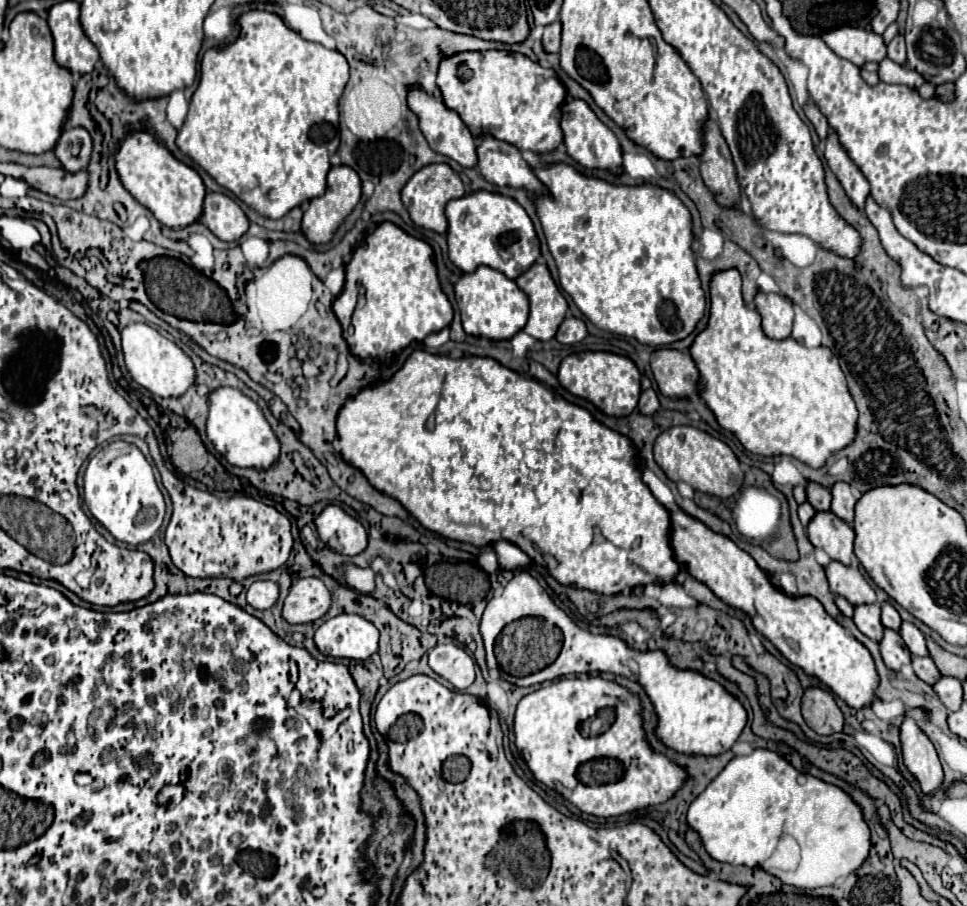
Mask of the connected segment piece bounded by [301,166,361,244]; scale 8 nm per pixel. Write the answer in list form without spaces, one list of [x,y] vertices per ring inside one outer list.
[[[333,166],[327,174],[327,192],[321,198],[309,202],[303,214],[303,234],[311,244],[329,244],[343,224],[343,220],[353,212],[357,202],[361,200],[361,180],[349,166]]]

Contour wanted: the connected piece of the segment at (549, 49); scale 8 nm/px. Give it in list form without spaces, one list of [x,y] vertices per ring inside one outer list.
[[[553,22],[553,24],[545,26],[541,44],[543,44],[543,50],[547,54],[557,54],[559,52],[559,46],[561,46],[561,22]]]

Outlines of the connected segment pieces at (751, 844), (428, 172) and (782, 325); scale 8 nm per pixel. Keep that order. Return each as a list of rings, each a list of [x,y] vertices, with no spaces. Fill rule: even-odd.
[[[756,749],[747,756],[733,758],[721,770],[721,774],[713,778],[709,786],[691,802],[687,810],[687,822],[701,836],[701,842],[713,860],[727,862],[733,866],[763,868],[763,864],[777,850],[779,838],[785,834],[795,836],[801,848],[801,862],[797,864],[795,870],[771,870],[771,872],[783,884],[803,890],[833,886],[839,878],[845,878],[853,870],[857,870],[869,856],[871,848],[869,826],[863,820],[861,808],[841,788],[813,776],[805,776],[805,782],[799,784],[799,772],[779,754],[768,749]]]
[[[429,164],[425,168],[421,168],[419,172],[415,172],[411,176],[411,180],[405,184],[401,198],[405,208],[409,210],[411,220],[425,228],[425,230],[433,230],[439,234],[447,232],[447,218],[445,218],[445,204],[453,198],[461,198],[465,194],[463,182],[461,178],[449,168],[449,164]]]
[[[759,292],[755,296],[755,308],[763,318],[763,330],[769,338],[781,340],[791,336],[793,328],[793,304],[787,302],[781,294]]]

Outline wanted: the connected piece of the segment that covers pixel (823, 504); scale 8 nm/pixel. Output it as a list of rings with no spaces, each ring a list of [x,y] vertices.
[[[807,484],[807,500],[815,508],[815,512],[831,510],[831,492],[819,484]]]

